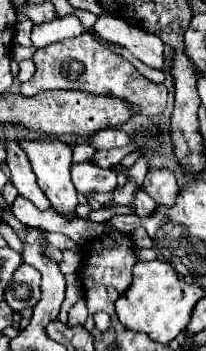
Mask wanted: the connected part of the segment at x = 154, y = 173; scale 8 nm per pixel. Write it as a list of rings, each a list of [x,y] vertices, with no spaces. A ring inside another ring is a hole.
[[[151,169],[145,175],[141,189],[147,195],[151,195],[157,201],[157,205],[173,205],[179,193],[175,175],[169,169]]]

